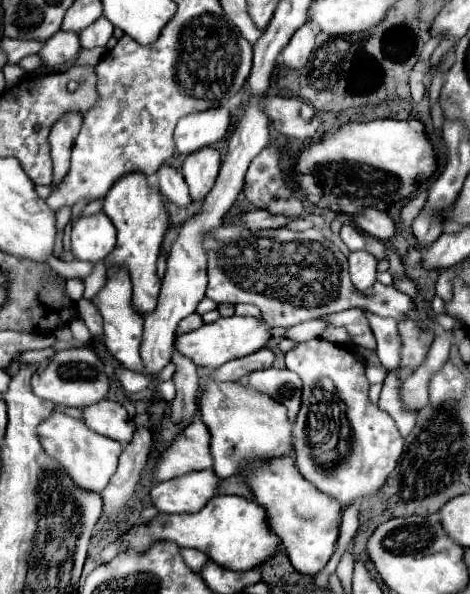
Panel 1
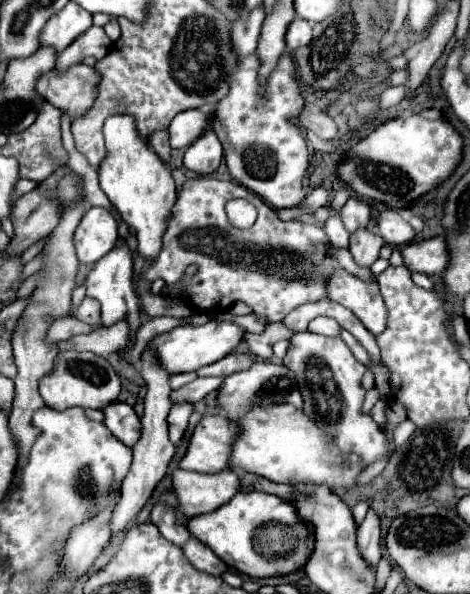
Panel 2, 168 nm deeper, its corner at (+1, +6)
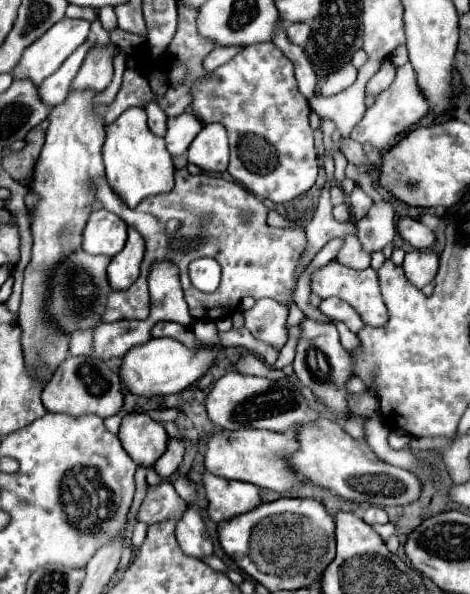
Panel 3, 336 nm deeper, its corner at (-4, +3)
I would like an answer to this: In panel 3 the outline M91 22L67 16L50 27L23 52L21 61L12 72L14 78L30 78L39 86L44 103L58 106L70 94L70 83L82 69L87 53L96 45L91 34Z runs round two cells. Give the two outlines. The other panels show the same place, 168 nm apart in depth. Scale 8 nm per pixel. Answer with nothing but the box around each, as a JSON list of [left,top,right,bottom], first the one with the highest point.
[[12,16,92,86],[39,37,96,106]]

